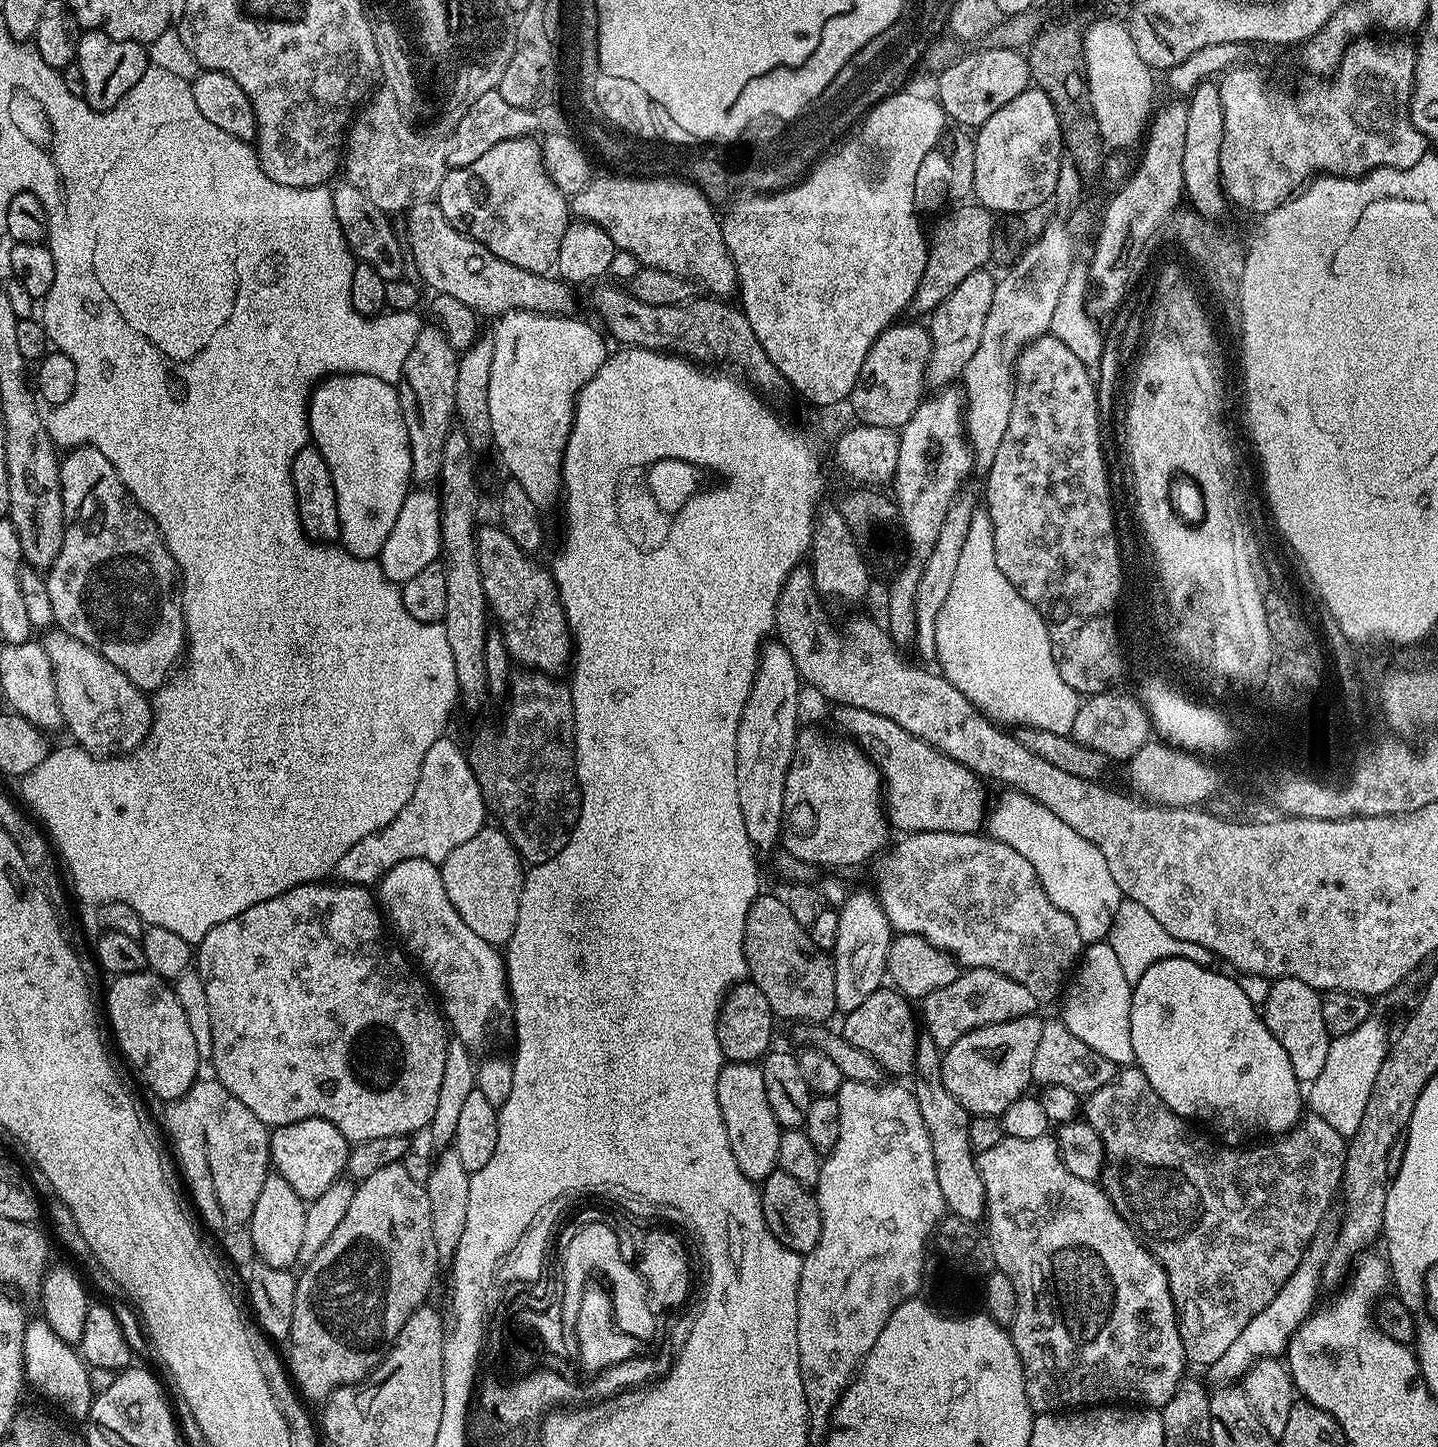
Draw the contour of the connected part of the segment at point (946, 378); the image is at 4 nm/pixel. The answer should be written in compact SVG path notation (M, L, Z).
M988 270L975 272L968 275L962 286L958 286L958 290L954 290L954 294L931 313L932 353L924 375L929 389L947 388L955 381L952 380L955 376L956 379L963 377L966 362L970 362L970 357L978 350L978 342L982 342L982 330L986 330L986 314L990 312L995 289L996 280Z

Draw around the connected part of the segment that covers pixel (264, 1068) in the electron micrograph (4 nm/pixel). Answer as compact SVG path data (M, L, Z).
M328 883L299 884L274 898L266 898L266 902L258 902L258 906L250 906L250 910L242 910L242 914L232 916L230 922L214 926L210 934L202 938L194 952L194 964L205 986L210 1022L213 1023L210 1065L216 1071L213 1072L215 1079L226 1086L226 1090L230 1090L230 1094L234 1094L234 1098L238 1098L238 1102L242 1102L242 1106L254 1114L254 1118L272 1128L318 1118L336 1125L337 1130L350 1142L391 1136L411 1137L412 1132L424 1132L429 1127L437 1109L438 1090L441 1089L450 1041L446 1020L441 1009L435 1003L431 1004L434 996L421 973L415 967L412 969L408 965L409 957L399 947L396 949L388 944L384 937L385 921L377 897L367 887L358 884Z

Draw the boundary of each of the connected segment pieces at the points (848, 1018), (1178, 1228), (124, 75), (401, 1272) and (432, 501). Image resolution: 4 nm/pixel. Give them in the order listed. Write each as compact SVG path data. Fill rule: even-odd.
M882 986L858 1010L847 1013L843 1017L842 1035L858 1050L866 1050L870 1058L880 1063L885 1073L893 1072L896 1076L904 1076L916 1067L916 1041L918 1039L918 1016L912 1013L909 997L900 995L891 987Z
M1124 1066L1112 1077L1112 1081L1106 1086L1102 1086L1097 1092L1091 1093L1087 1097L1088 1116L1086 1122L1100 1136L1100 1141L1104 1147L1104 1169L1100 1172L1098 1181L1103 1188L1109 1202L1114 1206L1116 1213L1120 1215L1128 1224L1129 1228L1138 1233L1139 1239L1143 1241L1149 1252L1155 1256L1156 1261L1164 1267L1164 1273L1168 1279L1168 1289L1172 1295L1172 1301L1176 1307L1176 1315L1180 1322L1180 1337L1184 1347L1184 1358L1189 1365L1204 1364L1211 1366L1226 1354L1226 1349L1234 1343L1234 1338L1246 1330L1246 1322L1254 1318L1264 1307L1270 1306L1270 1298L1282 1290L1286 1278L1298 1270L1298 1262L1302 1262L1304 1252L1308 1244L1314 1238L1318 1226L1326 1219L1328 1207L1332 1204L1332 1199L1337 1199L1342 1188L1344 1179L1344 1163L1348 1146L1346 1138L1334 1130L1333 1126L1324 1122L1322 1118L1313 1114L1305 1115L1300 1121L1286 1133L1283 1133L1271 1142L1272 1144L1260 1144L1257 1148L1244 1148L1245 1146L1223 1146L1219 1148L1215 1144L1215 1139L1207 1140L1200 1132L1195 1132L1193 1125L1184 1117L1174 1114L1158 1098L1154 1086L1142 1074L1142 1070L1135 1066Z
M88 30L79 37L74 61L82 70L84 83L83 100L95 112L105 112L112 108L128 93L130 86L142 78L144 71L150 66L148 63L148 49L145 45L129 40L110 38L104 32Z
M402 1163L382 1166L370 1178L359 1181L346 1218L338 1222L326 1246L303 1265L304 1273L299 1273L296 1282L288 1356L286 1352L286 1368L295 1387L309 1401L324 1402L342 1386L365 1380L380 1365L402 1326L406 1326L406 1318L425 1307L424 1299L432 1288L436 1267L441 1264L430 1227L430 1198L424 1185L414 1182Z
M420 486L409 491L408 497L402 502L402 510L398 510L394 527L386 534L386 546L382 546L378 563L388 580L402 586L424 567L441 559L441 546L440 497L431 487Z

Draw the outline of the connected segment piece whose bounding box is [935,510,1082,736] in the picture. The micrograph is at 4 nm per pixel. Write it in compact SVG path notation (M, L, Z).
M984 510L973 511L966 542L958 558L958 571L954 573L954 586L950 586L950 594L938 614L935 663L943 676L958 686L965 698L993 721L1004 726L1041 728L1063 736L1071 733L1082 703L1081 697L1066 686L1066 682L1062 682L1062 674L1058 674L1050 634L1040 611L1033 604L1028 604L1026 598L1014 590L1006 574L998 570L998 562L994 558L994 530Z

